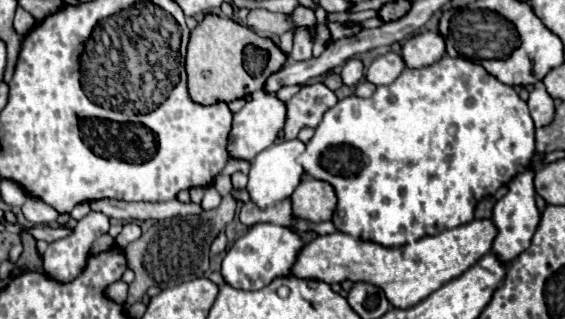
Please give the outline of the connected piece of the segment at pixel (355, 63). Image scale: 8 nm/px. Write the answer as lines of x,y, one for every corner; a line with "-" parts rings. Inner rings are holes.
348,60
346,64
344,64
344,68
342,68
342,72
340,72
340,76
342,76
342,82
346,84
346,86
356,86
362,78
364,78
364,68
362,68
362,62
360,60

